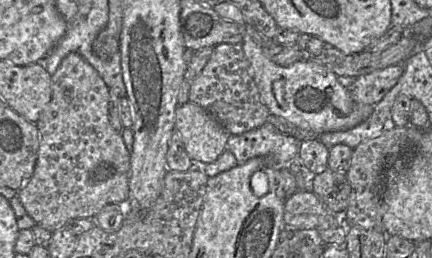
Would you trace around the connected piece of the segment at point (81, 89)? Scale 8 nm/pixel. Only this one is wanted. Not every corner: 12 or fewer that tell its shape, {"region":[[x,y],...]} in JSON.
{"region":[[78,53],[51,77],[17,191],[53,233],[128,199],[109,88]]}

